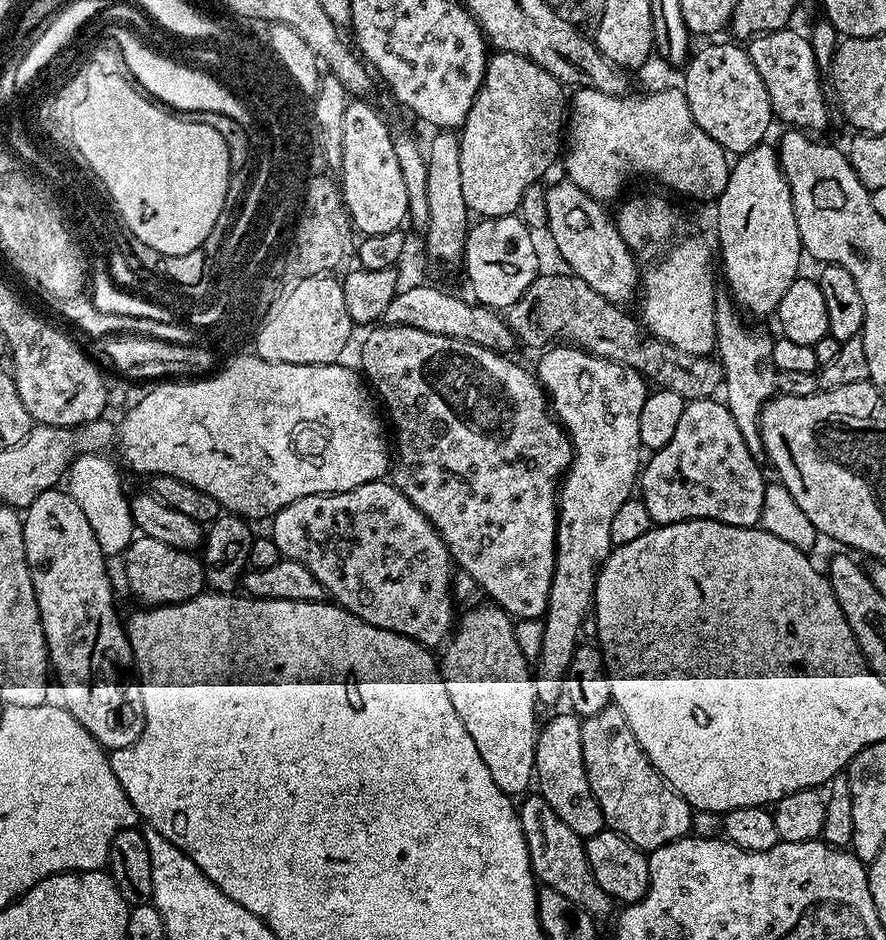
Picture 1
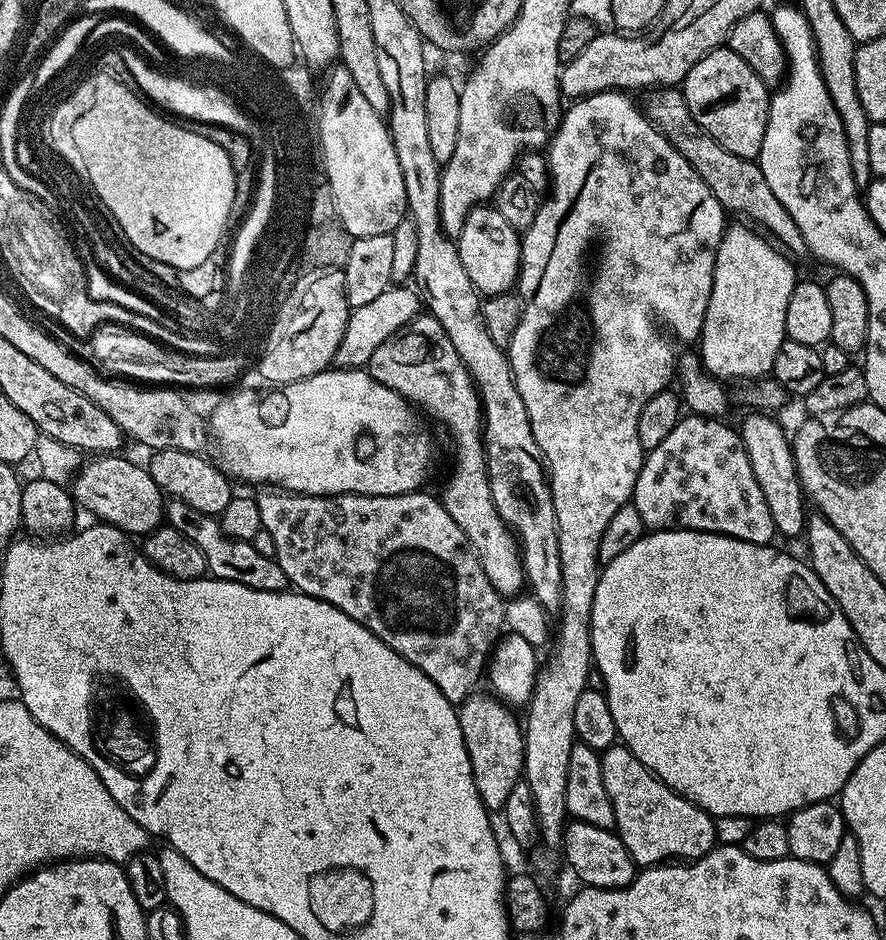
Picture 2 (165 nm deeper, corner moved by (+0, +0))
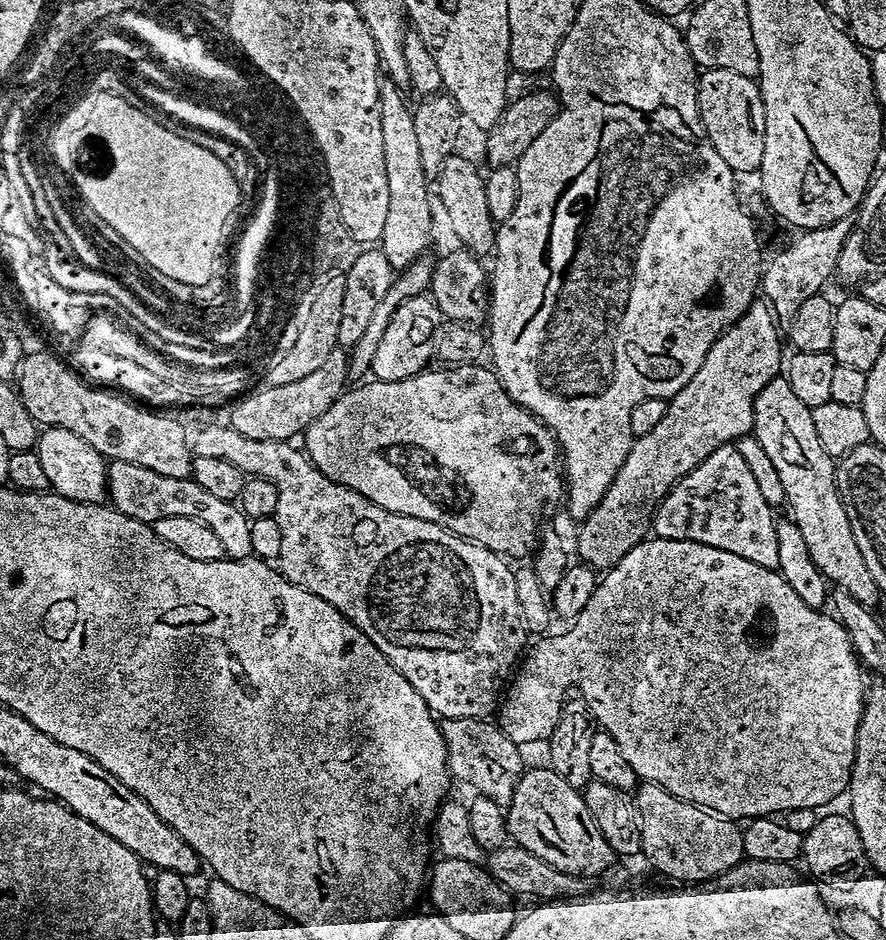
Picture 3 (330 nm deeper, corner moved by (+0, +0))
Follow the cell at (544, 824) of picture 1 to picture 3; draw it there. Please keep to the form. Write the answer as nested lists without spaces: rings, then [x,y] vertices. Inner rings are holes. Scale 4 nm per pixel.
[[[488,718],[444,720],[440,724],[440,732],[444,736],[449,773],[455,779],[457,776],[462,783],[469,784],[473,793],[490,798],[501,806],[507,806],[514,798],[516,784],[526,768],[526,763],[520,757],[521,745],[506,738],[499,723]]]

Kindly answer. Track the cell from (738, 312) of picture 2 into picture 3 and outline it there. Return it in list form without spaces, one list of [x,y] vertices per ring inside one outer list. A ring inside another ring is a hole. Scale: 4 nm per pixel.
[[[753,302],[749,304],[748,308],[736,319],[735,323],[729,325],[728,328],[721,332],[720,337],[712,343],[712,349],[706,354],[706,358],[702,362],[698,374],[694,374],[694,378],[690,378],[690,382],[686,382],[686,386],[682,386],[682,390],[678,390],[678,394],[674,394],[668,400],[668,409],[662,420],[658,422],[648,434],[642,434],[633,439],[630,450],[626,454],[626,462],[622,462],[618,474],[614,474],[614,482],[608,487],[606,494],[602,494],[598,506],[594,506],[592,513],[590,513],[579,525],[580,533],[576,536],[576,552],[580,555],[577,557],[579,557],[583,563],[589,564],[597,570],[607,570],[611,568],[612,565],[620,561],[635,544],[640,543],[641,540],[649,535],[650,521],[653,512],[656,510],[657,504],[659,504],[661,498],[663,498],[687,472],[694,470],[694,466],[698,466],[698,462],[702,462],[713,450],[715,450],[715,448],[723,448],[731,445],[733,442],[740,439],[740,437],[747,436],[752,432],[752,407],[756,401],[756,395],[768,385],[777,373],[779,373],[776,371],[778,371],[779,368],[781,371],[782,368],[782,356],[780,360],[780,333],[782,332],[778,327],[777,321],[774,319],[772,309],[764,302]]]

